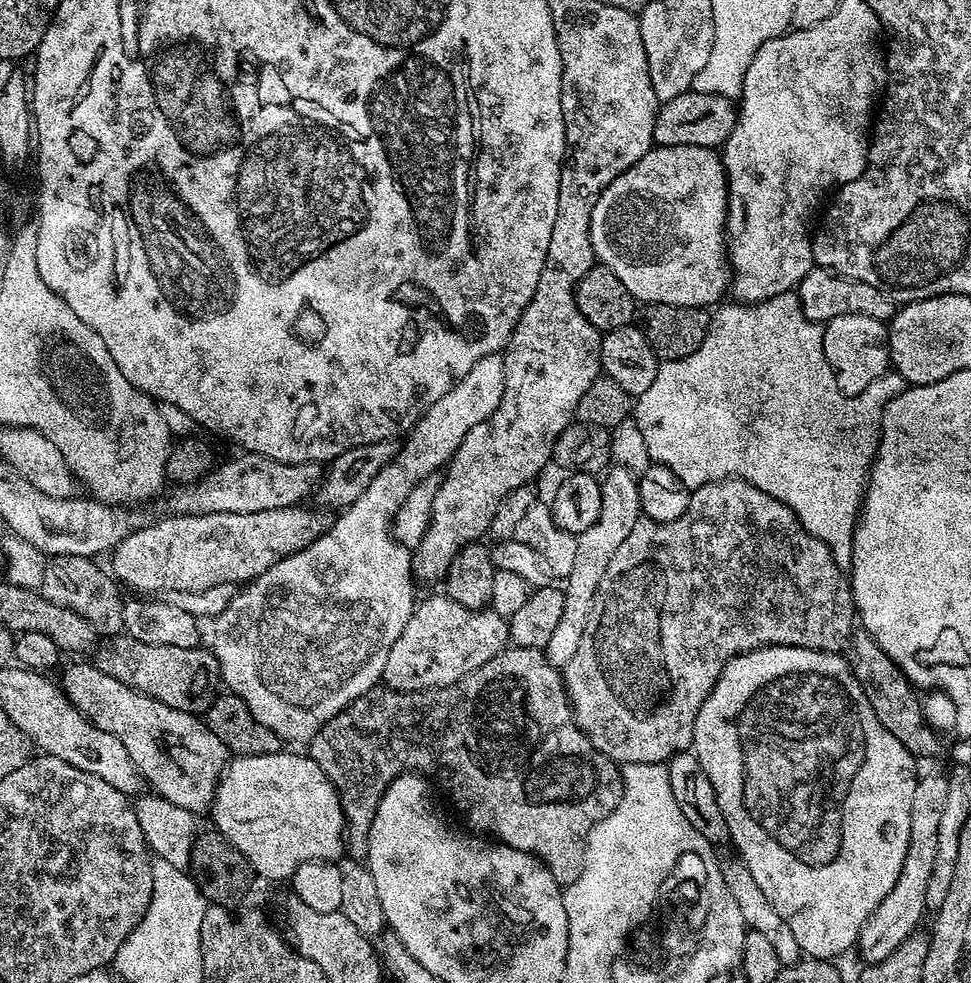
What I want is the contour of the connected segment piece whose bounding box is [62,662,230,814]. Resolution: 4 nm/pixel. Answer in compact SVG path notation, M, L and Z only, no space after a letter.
M95 663L72 664L64 672L62 687L68 701L72 703L82 715L87 716L90 723L98 726L98 730L106 730L106 734L114 734L122 746L126 746L126 754L134 762L153 793L174 802L174 806L182 806L182 810L190 810L194 814L207 813L212 807L212 800L216 796L216 788L224 769L230 763L228 747L218 742L215 734L208 729L207 723L197 713L186 710L174 710L174 706L166 706L146 694L136 692L130 686L122 686L118 678L110 678L110 674L102 674Z

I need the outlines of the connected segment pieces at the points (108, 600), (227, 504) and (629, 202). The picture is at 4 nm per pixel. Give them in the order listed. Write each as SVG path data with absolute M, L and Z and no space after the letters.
M66 554L47 557L38 590L46 599L54 602L54 606L66 606L66 610L74 610L74 614L86 618L86 622L94 626L97 637L118 636L124 632L122 610L125 597L120 596L121 585L105 569L104 573L96 563L91 556Z
M244 452L236 454L233 460L228 460L224 465L213 467L212 471L203 479L194 484L182 484L173 487L173 492L167 493L167 511L174 516L201 516L202 514L252 514L258 510L278 510L279 508L294 508L305 503L304 500L313 495L319 488L322 479L322 468L319 463L287 464L278 462L274 458L266 458L262 454Z
M654 146L645 156L638 158L630 170L618 174L606 190L598 198L594 210L590 214L590 242L597 261L614 270L614 275L630 290L630 294L638 302L649 304L669 304L670 306L686 306L687 308L707 309L708 304L716 306L721 303L730 288L730 248L726 243L726 221L728 219L728 178L724 175L724 162L721 153L715 148L702 146Z

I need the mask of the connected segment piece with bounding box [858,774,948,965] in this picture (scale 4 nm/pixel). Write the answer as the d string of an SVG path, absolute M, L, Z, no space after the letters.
M944 774L921 775L916 781L914 806L910 808L910 846L906 850L902 874L898 876L898 882L894 882L894 890L890 890L890 894L882 898L878 910L874 910L874 914L860 932L858 953L860 952L865 965L877 964L890 958L890 954L894 954L894 950L898 950L898 946L902 946L902 942L906 942L906 938L910 938L921 927L920 919L926 916L926 886L934 867L938 822L941 821L943 806L946 805L947 784L948 777Z

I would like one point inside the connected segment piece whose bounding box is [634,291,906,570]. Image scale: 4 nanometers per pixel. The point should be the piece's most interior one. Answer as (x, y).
(784, 425)

